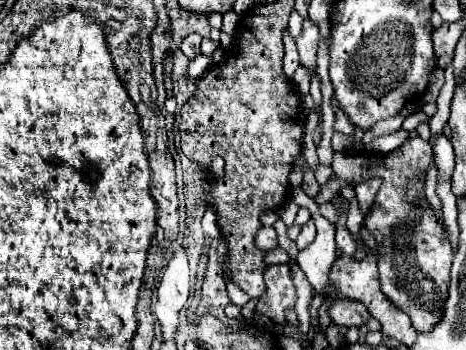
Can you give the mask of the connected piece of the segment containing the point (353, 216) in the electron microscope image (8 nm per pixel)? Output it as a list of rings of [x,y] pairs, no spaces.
[[[356,197],[351,199],[349,202],[350,202],[350,210],[349,210],[346,225],[347,225],[348,230],[351,233],[353,233],[361,238],[359,231],[360,231],[360,227],[361,227],[361,221],[363,221],[364,216],[362,215],[361,211],[359,210],[359,202]]]

